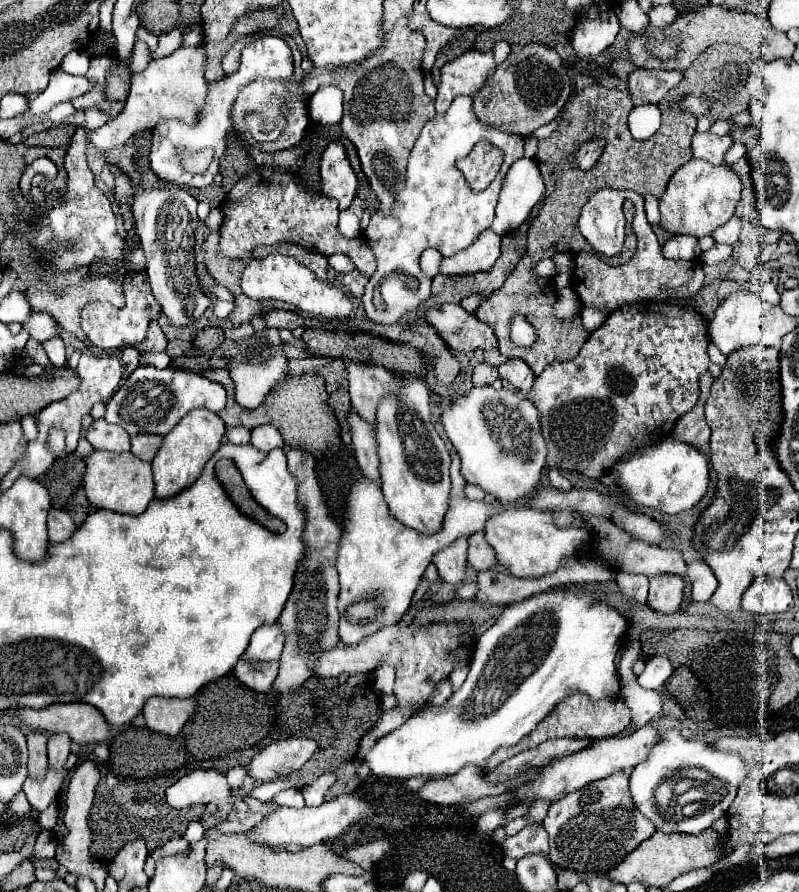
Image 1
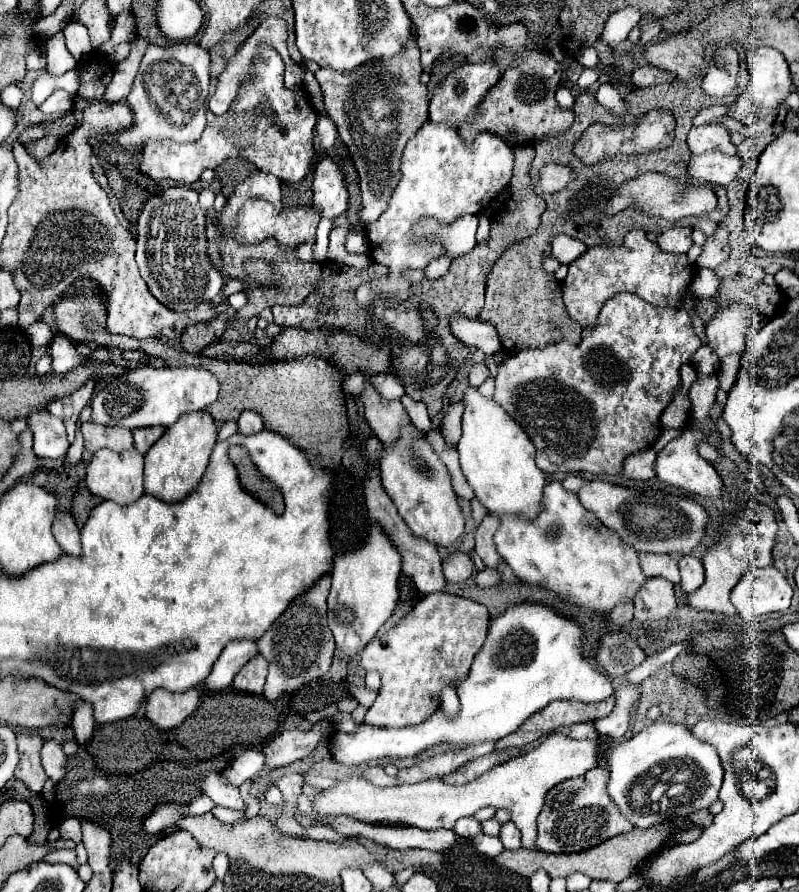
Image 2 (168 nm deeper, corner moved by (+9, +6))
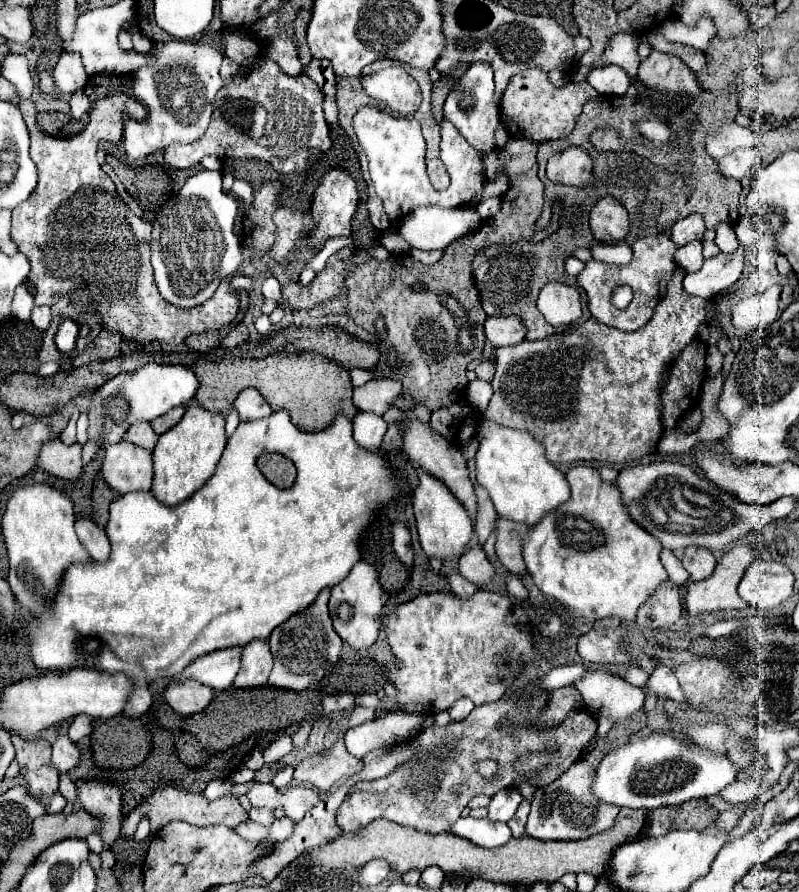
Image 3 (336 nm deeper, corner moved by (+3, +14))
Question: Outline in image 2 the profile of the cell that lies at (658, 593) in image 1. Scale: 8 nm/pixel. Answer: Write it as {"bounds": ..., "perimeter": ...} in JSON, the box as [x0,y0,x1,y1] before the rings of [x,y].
{"bounds":[634,578,674,624],"perimeter":[[[648,578],[634,598],[634,622],[642,624],[666,618],[674,608],[674,584],[670,584],[666,578]]]}

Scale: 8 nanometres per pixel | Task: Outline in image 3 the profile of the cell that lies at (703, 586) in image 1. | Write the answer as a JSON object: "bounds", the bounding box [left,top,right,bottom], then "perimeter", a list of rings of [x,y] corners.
{"bounds":[682,546,716,582],"perimeter":[[[688,546],[684,556],[682,556],[682,564],[684,568],[688,570],[690,578],[694,582],[698,580],[704,580],[708,578],[712,572],[714,572],[714,566],[716,566],[716,558],[710,550],[706,548],[700,548],[700,546]]]}

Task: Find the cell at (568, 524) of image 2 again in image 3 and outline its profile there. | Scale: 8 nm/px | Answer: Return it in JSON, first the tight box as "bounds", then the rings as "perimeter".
{"bounds":[524,466,668,622],"perimeter":[[[574,466],[566,472],[572,488],[572,498],[544,516],[540,524],[532,526],[524,538],[524,562],[534,580],[534,584],[546,594],[566,606],[576,618],[600,620],[606,616],[618,616],[624,622],[634,622],[638,608],[652,596],[652,592],[668,580],[668,574],[660,562],[662,544],[654,540],[652,534],[644,532],[624,508],[620,490],[604,482],[596,468]]]}

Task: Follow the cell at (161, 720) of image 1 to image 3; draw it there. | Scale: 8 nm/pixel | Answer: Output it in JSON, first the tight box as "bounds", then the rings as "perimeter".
{"bounds":[164,680,214,716],"perimeter":[[[186,680],[182,684],[170,684],[164,692],[164,700],[170,704],[170,708],[178,714],[192,716],[202,712],[214,696],[214,690],[196,682],[196,680]]]}

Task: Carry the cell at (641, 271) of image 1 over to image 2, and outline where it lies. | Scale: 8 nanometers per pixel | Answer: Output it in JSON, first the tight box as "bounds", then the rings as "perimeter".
{"bounds":[562,230,696,326],"perimeter":[[[630,230],[620,246],[588,248],[578,260],[568,266],[568,276],[562,282],[564,304],[568,314],[582,326],[592,326],[604,302],[620,292],[638,294],[652,306],[678,308],[690,288],[696,264],[688,262],[686,254],[666,254],[656,242],[646,238],[644,230]]]}

